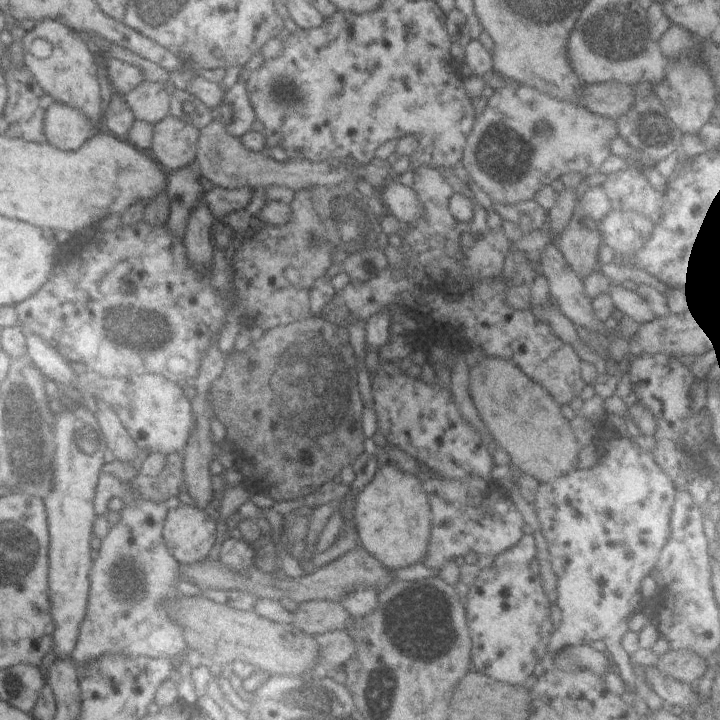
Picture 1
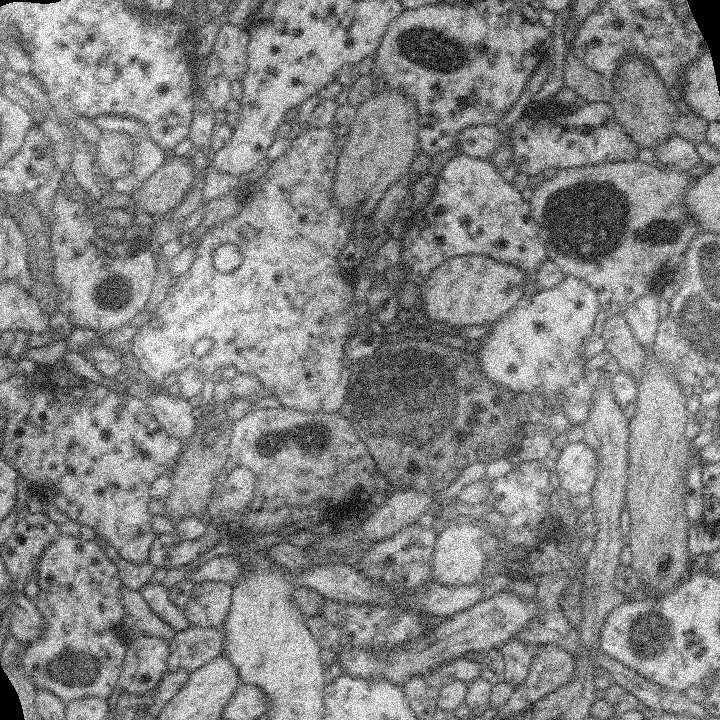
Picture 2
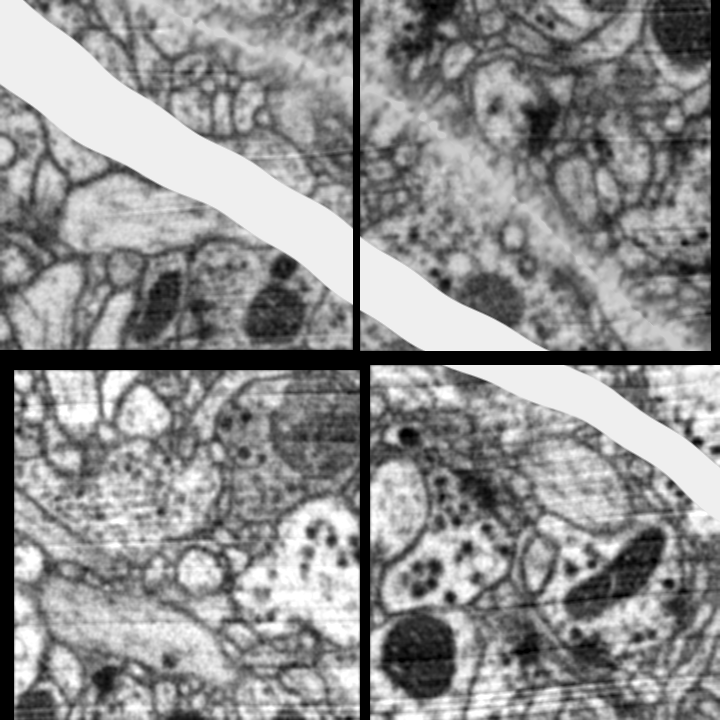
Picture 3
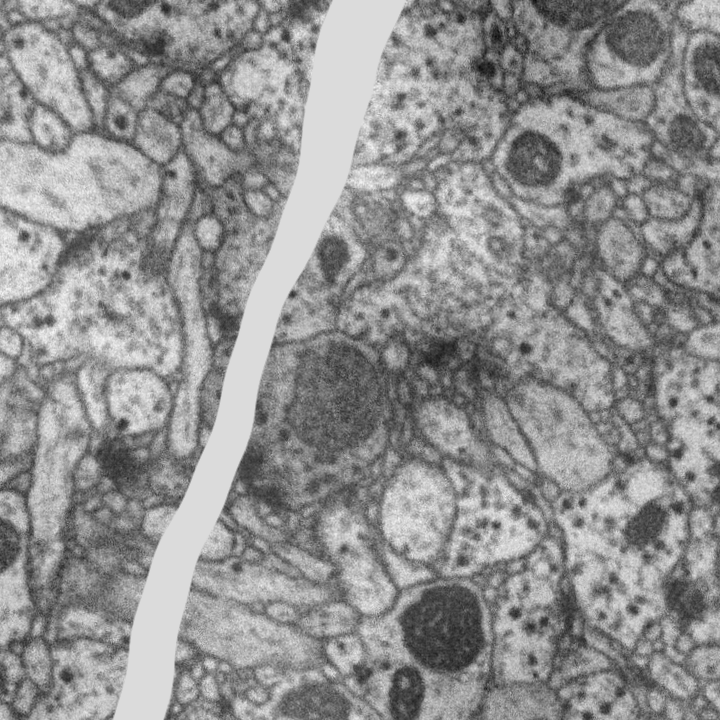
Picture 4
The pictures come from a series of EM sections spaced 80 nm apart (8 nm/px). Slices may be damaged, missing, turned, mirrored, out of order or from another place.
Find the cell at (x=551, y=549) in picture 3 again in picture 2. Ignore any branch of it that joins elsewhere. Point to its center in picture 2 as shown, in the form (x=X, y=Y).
(x=548, y=137)

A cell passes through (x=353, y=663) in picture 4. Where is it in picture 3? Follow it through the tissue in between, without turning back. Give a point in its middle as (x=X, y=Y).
(x=305, y=682)

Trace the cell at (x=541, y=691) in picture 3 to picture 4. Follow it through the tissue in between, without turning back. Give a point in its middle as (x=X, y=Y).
(x=585, y=661)

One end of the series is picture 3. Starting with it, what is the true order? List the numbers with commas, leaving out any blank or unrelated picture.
3, 2, 4, 1

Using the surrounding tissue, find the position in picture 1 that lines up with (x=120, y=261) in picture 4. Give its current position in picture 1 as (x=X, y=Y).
(x=125, y=262)

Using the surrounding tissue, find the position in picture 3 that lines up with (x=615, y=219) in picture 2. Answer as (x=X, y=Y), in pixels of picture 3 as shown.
(x=410, y=688)

